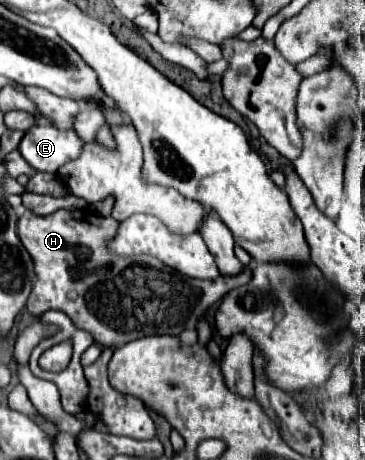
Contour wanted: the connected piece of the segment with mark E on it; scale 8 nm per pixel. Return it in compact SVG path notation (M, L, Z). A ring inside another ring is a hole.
M32 126L20 140L24 160L38 172L56 174L60 166L76 160L82 152L82 138L76 130L58 130L54 126Z

